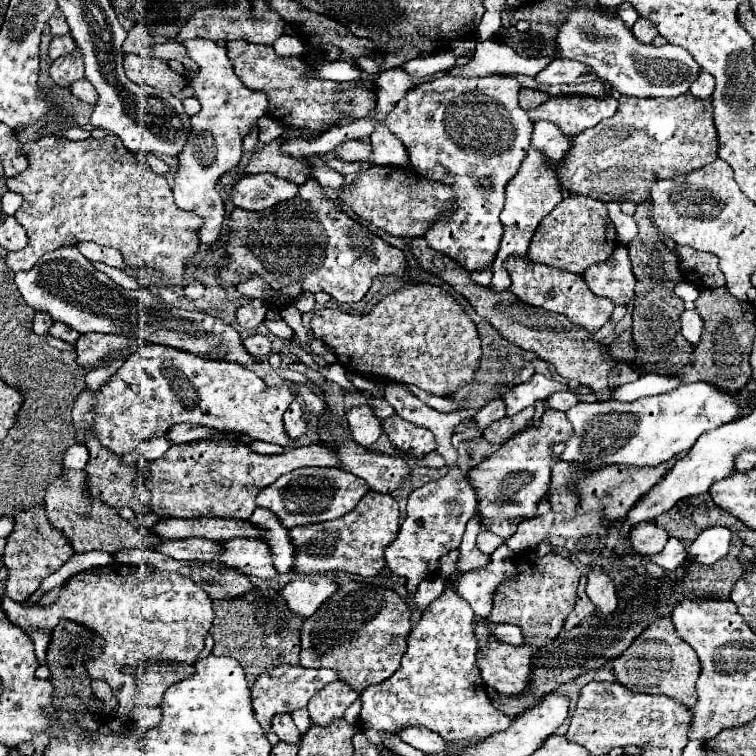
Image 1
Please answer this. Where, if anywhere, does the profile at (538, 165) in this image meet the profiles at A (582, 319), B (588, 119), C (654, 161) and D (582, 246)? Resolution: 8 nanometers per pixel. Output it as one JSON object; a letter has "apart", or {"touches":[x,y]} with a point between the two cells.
{"A":{"touches":[508,268]},"B":"apart","C":{"touches":[557,178]},"D":{"touches":[539,224]}}

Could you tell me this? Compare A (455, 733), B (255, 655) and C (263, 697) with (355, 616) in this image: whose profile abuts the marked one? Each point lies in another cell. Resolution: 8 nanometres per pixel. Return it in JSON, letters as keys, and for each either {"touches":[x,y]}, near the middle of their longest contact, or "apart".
{"A":{"touches":[397,668]},"B":{"touches":[300,641]},"C":{"touches":[321,667]}}

